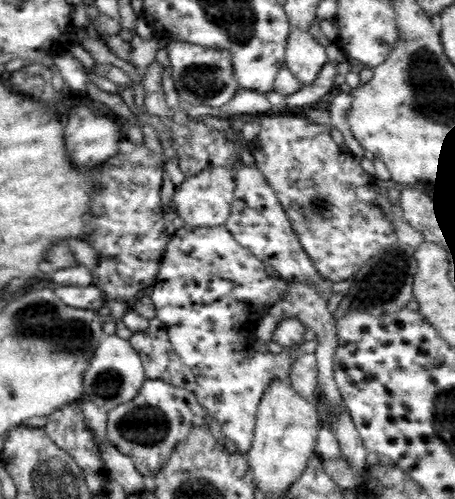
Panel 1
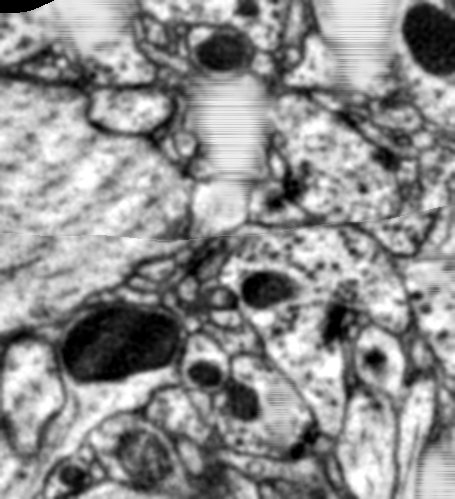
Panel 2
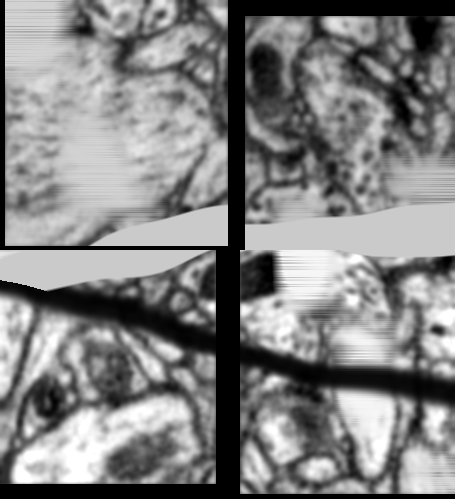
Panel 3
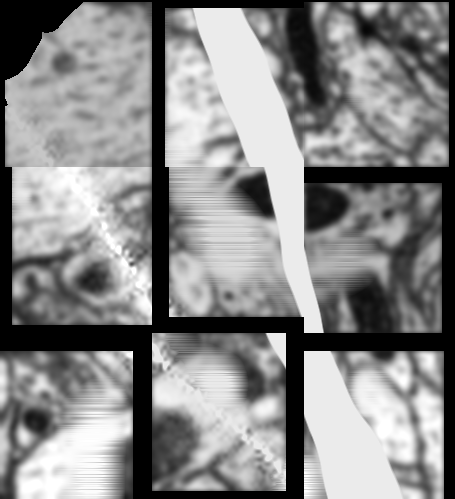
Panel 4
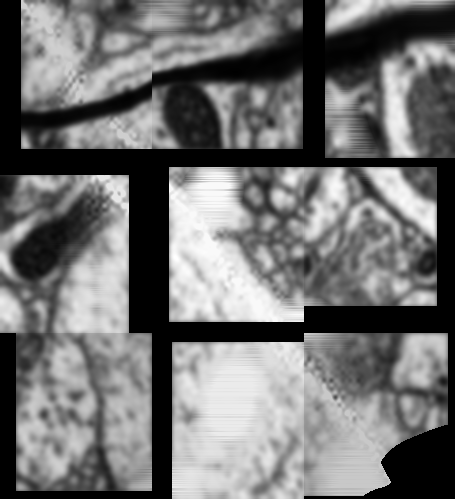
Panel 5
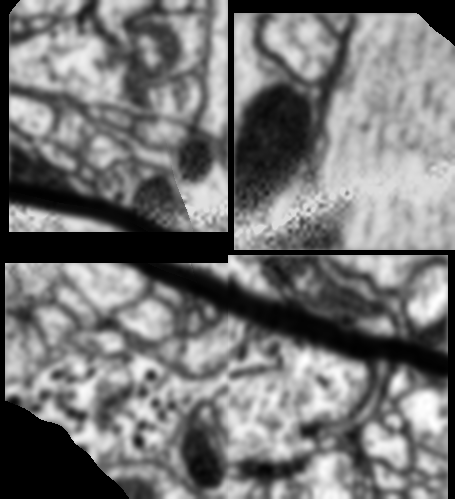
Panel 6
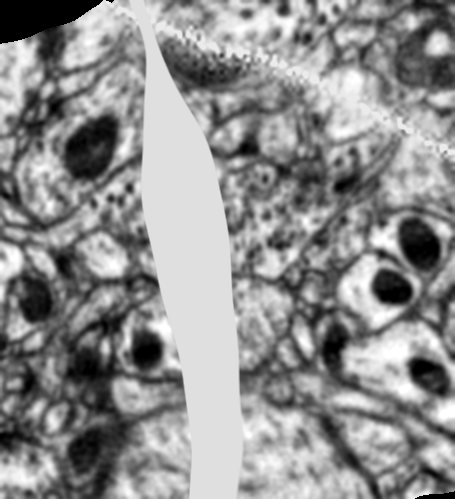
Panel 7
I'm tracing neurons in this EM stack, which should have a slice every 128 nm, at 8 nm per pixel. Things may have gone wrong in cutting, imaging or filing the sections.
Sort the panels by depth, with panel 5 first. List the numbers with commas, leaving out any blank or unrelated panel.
5, 4, 3, 2, 6, 1, 7

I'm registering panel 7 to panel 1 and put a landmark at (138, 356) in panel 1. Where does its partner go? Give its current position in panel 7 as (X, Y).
(346, 266)

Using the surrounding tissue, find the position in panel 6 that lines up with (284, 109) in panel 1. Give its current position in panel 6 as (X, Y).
(370, 404)

